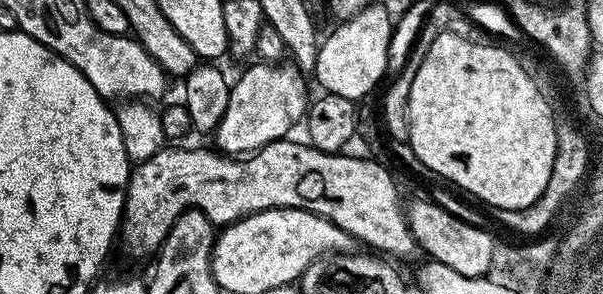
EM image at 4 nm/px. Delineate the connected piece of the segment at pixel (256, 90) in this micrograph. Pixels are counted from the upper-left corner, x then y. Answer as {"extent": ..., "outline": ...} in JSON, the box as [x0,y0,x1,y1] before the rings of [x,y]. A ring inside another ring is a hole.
{"extent":[213,60,309,156],"outline":[[[262,60],[256,61],[256,66],[251,66],[236,81],[231,88],[229,108],[225,108],[225,116],[221,124],[213,131],[214,145],[224,154],[232,156],[246,156],[260,150],[265,144],[277,142],[280,138],[288,137],[295,125],[304,121],[309,97],[307,98],[308,79],[294,64],[272,64]]]}

